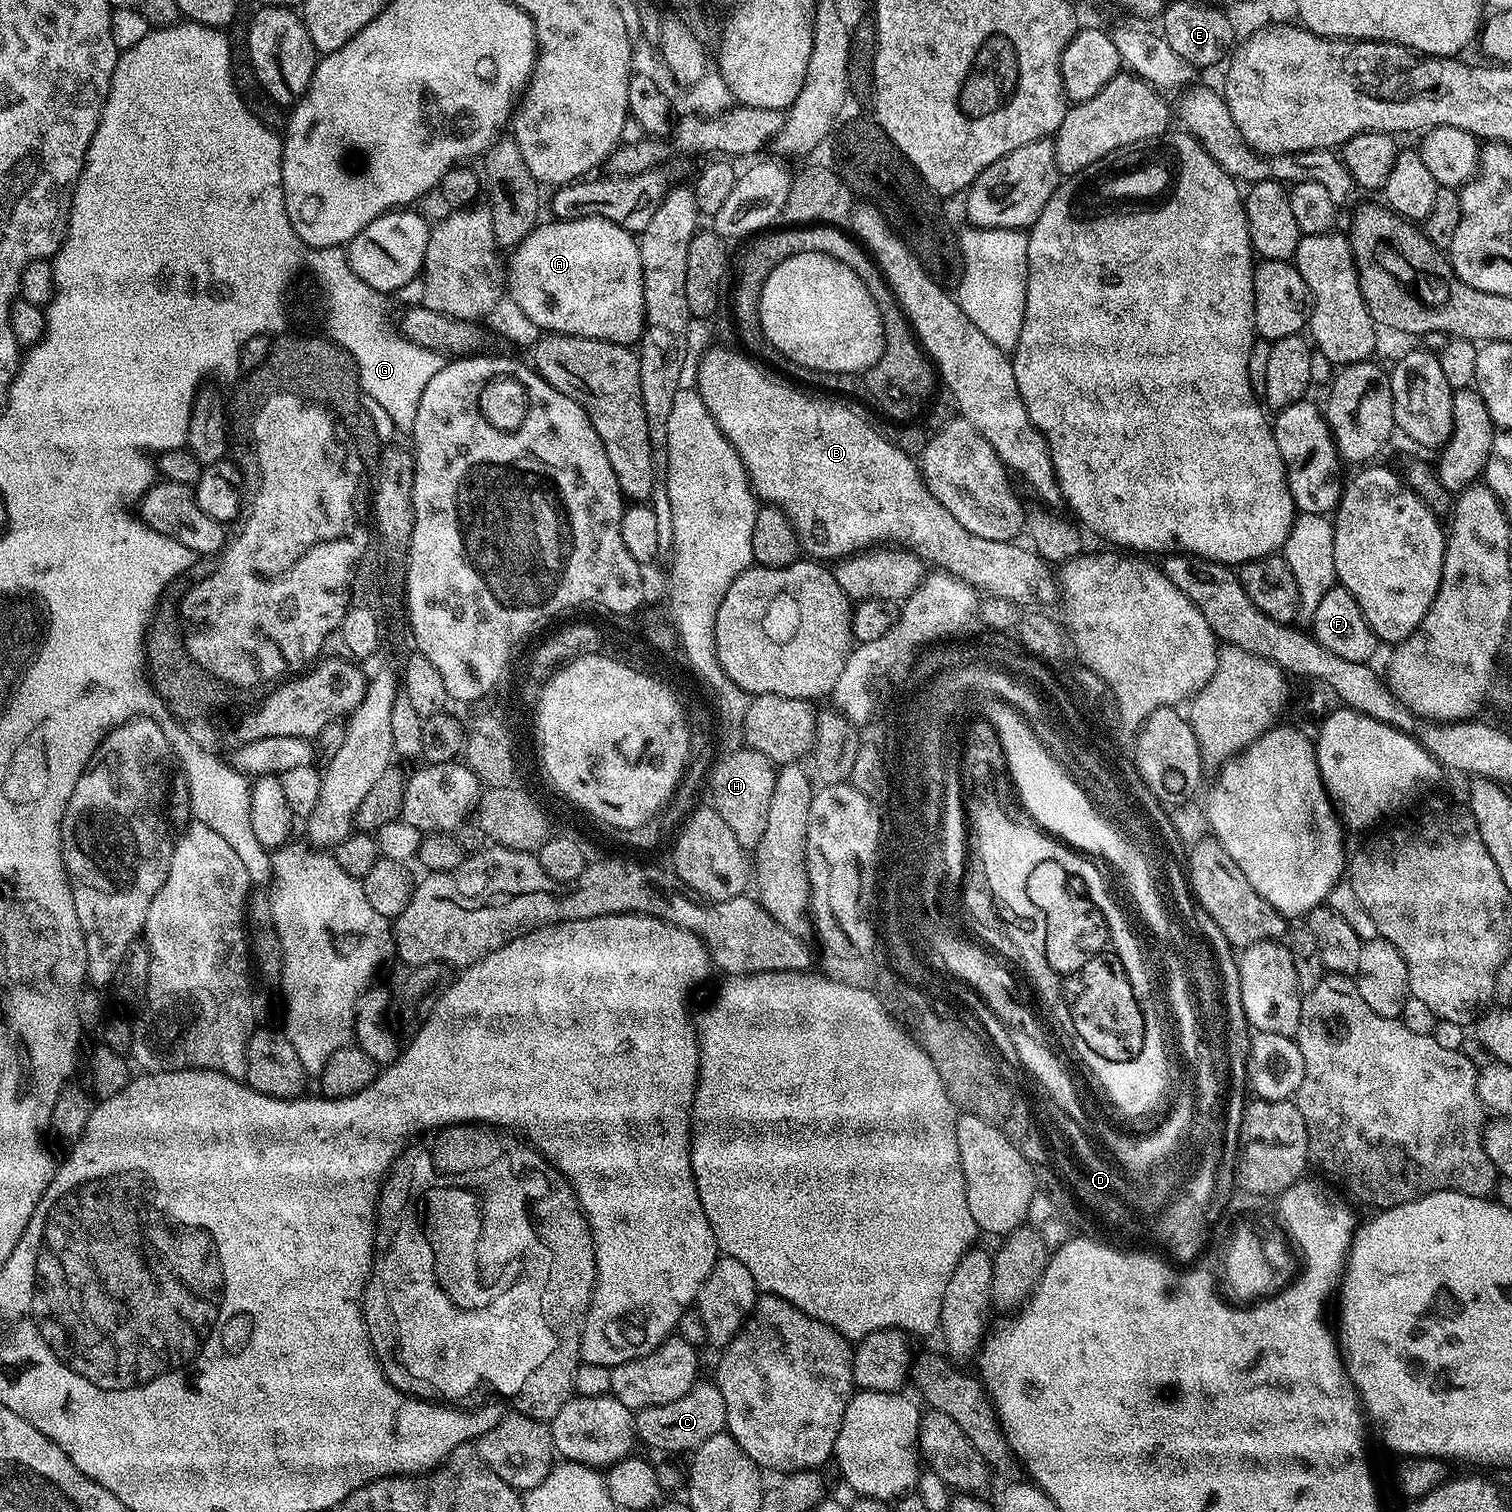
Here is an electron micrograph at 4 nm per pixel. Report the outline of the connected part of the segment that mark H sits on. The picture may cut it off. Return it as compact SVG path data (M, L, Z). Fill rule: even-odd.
M746 747L740 755L734 755L720 766L711 781L710 804L717 814L730 826L734 838L746 850L755 849L756 843L766 830L766 810L770 810L770 794L774 794L777 765L766 754Z

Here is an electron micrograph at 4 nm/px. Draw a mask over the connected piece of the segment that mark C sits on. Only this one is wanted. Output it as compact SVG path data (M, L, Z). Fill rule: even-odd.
M696 1382L682 1398L666 1402L666 1406L650 1406L635 1413L636 1435L639 1443L649 1444L660 1452L685 1452L691 1454L710 1438L726 1428L726 1398L714 1382Z

